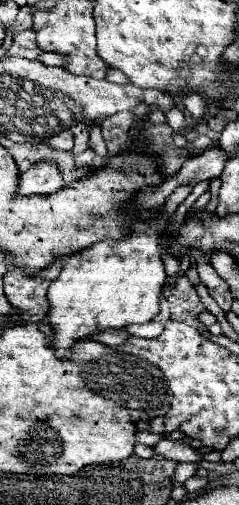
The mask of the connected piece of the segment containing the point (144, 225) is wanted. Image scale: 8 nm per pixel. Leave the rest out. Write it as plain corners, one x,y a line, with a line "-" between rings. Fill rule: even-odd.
136,220
132,222
132,230
124,234
120,240
102,240
96,242
76,254
70,254
66,260
66,266
62,268
60,276
52,280
48,288
48,322
52,324
56,338
52,346
56,348
56,356
68,356
68,350
74,340
84,340
86,336
106,330
106,328
124,328
126,324
144,324
150,322
158,314
158,302
160,292
166,282
166,270
162,262
162,244
160,244
160,232
158,232
158,220

